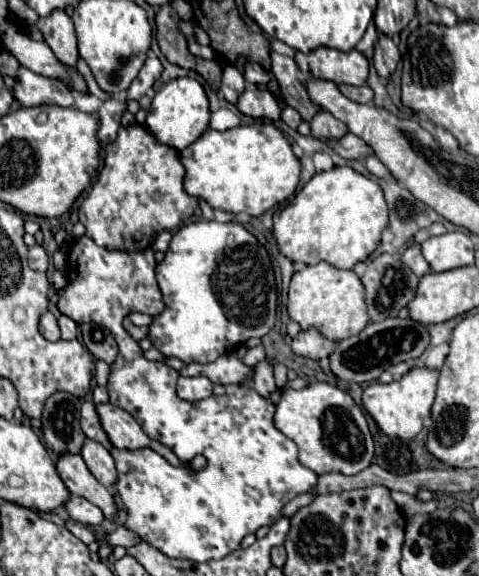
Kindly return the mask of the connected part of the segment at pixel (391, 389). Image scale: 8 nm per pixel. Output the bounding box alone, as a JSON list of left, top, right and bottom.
[363,366,439,440]

